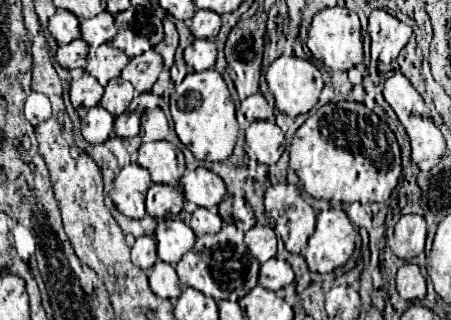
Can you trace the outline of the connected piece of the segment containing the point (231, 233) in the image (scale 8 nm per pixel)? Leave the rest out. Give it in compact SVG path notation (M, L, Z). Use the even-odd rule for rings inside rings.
M225 224L213 236L199 236L193 250L189 250L175 266L183 284L201 290L205 296L213 296L215 300L241 300L251 288L255 288L259 276L257 268L259 264L247 254L243 232L235 228L235 224ZM249 272L255 272L255 276L249 276Z

